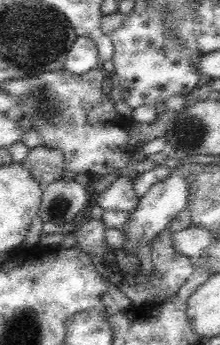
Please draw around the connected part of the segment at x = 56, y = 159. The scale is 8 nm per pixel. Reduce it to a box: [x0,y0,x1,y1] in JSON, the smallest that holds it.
[21,145,64,189]

